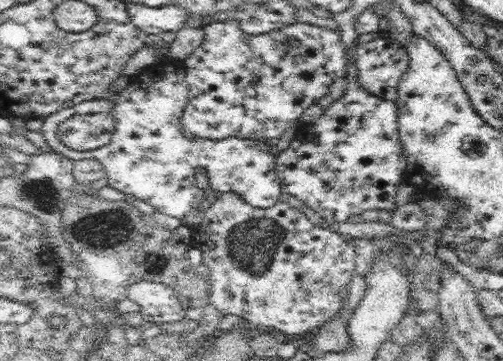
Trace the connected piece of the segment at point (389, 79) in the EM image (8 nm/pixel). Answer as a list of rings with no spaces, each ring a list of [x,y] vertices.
[[[380,35],[372,41],[358,44],[353,49],[357,82],[362,89],[394,103],[398,95],[398,84],[409,66],[410,56],[406,47],[400,47],[392,37]]]

